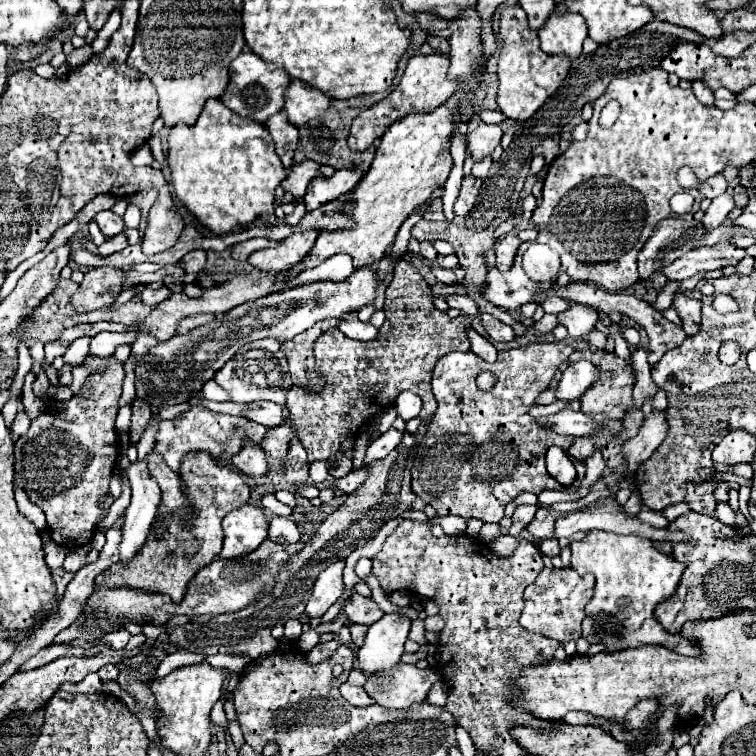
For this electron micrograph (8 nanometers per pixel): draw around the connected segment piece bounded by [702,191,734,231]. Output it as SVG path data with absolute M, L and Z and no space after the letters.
M726 191L720 197L712 199L712 205L708 207L706 215L702 217L702 227L706 231L712 231L714 227L720 227L724 223L724 219L728 217L728 213L732 211L732 207L734 207L734 193L732 191Z

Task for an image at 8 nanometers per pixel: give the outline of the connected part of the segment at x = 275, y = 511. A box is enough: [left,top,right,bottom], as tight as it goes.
[262,495,292,517]

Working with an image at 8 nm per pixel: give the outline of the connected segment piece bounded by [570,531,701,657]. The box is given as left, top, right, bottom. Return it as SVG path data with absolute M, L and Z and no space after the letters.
M590 531L582 541L572 541L572 569L596 575L594 597L586 607L582 621L582 637L588 643L604 643L606 651L620 651L628 647L664 645L676 653L698 657L700 649L692 646L682 635L666 633L654 619L654 609L664 599L672 597L684 565L674 557L664 555L652 541L636 535L612 535L602 531Z

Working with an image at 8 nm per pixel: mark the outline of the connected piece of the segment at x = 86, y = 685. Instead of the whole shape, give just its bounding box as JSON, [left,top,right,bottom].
[62,673,102,693]

